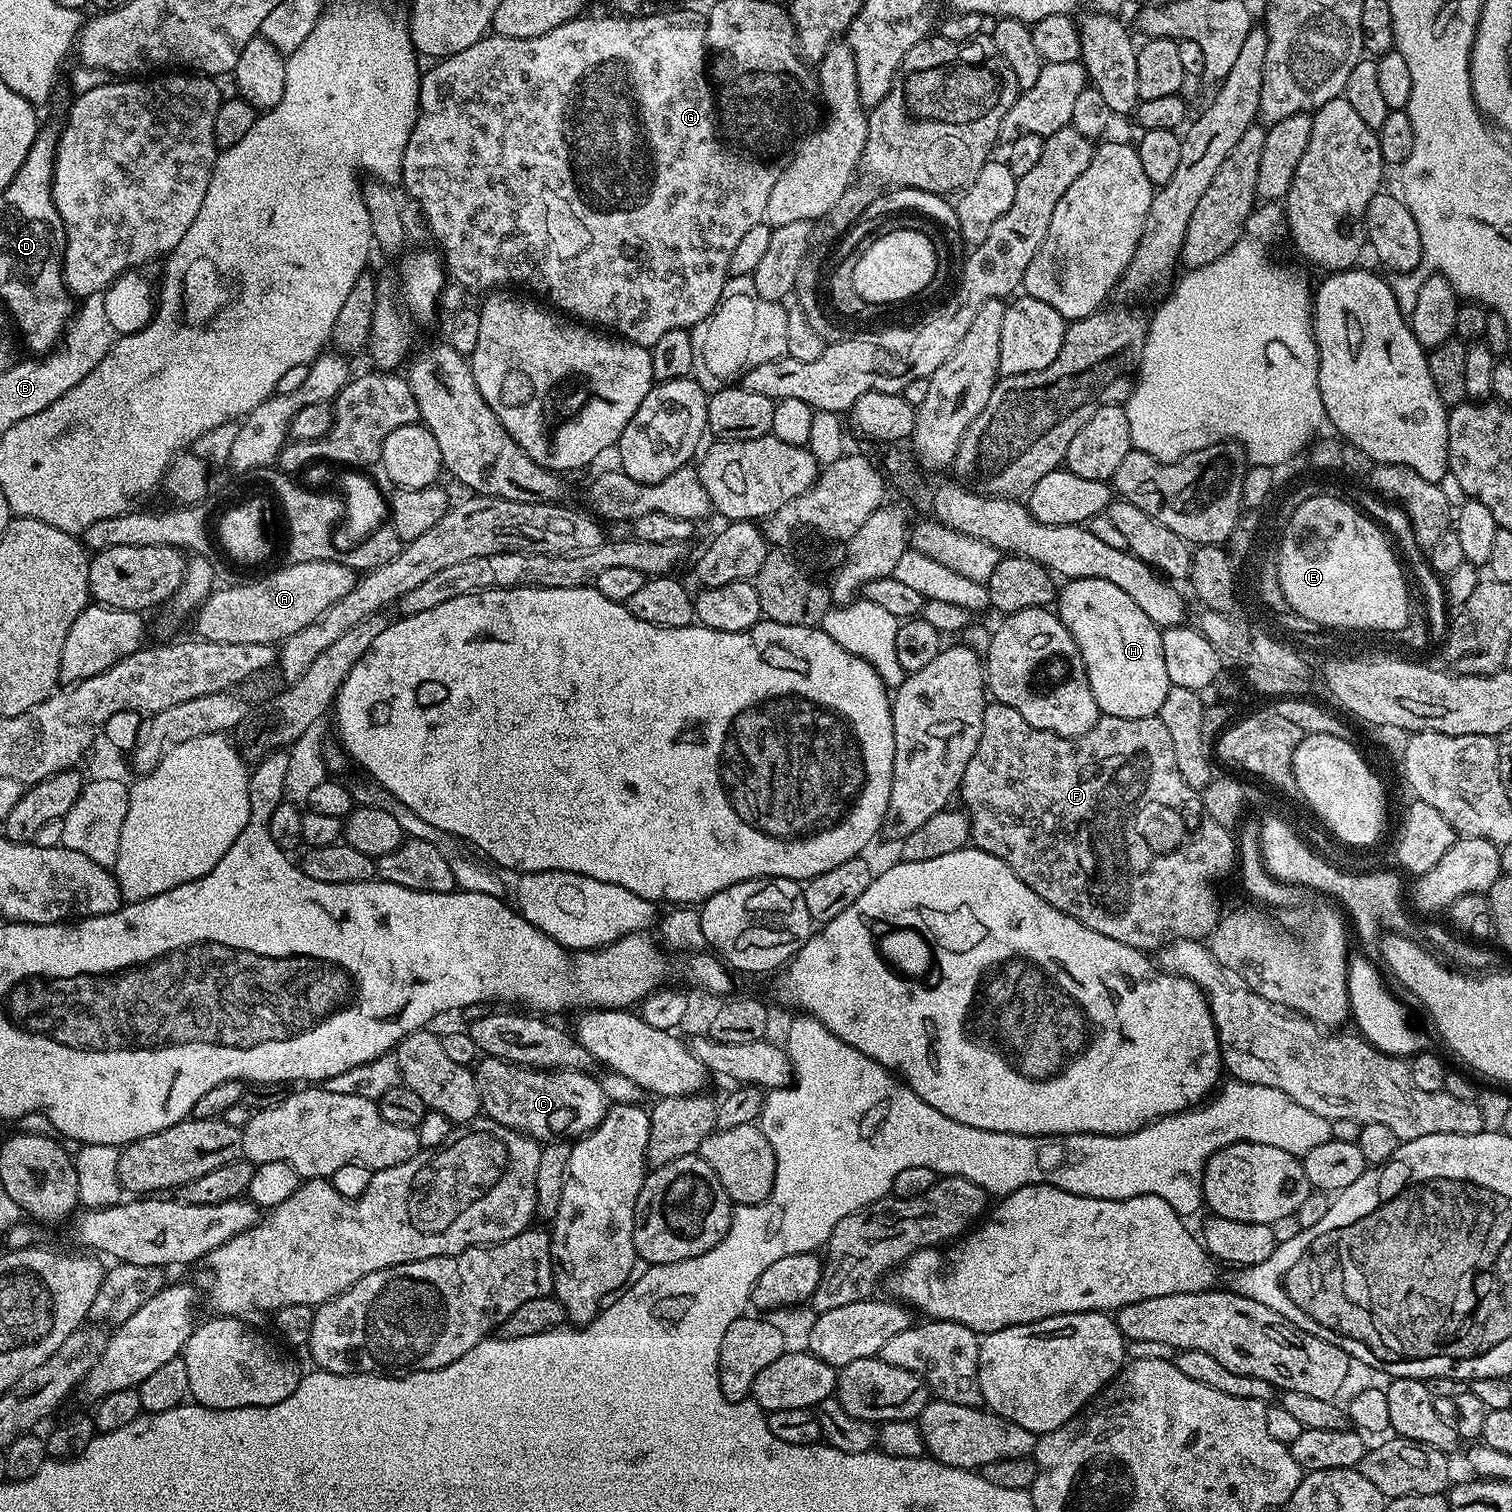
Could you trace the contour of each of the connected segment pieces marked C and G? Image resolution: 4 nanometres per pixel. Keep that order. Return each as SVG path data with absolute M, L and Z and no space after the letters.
M484 1056L474 1071L483 1115L537 1142L585 1136L600 1125L610 1107L599 1079L588 1072L519 1068L493 1056Z
M680 8L677 12L656 12L653 16L611 15L585 14L550 30L550 34L534 38L488 34L462 50L462 54L437 59L433 63L436 65L420 77L420 109L414 130L410 130L410 142L406 142L400 180L424 211L424 220L436 239L435 247L444 248L442 263L447 275L451 279L453 276L462 287L477 288L484 294L508 286L504 284L521 284L537 292L541 301L549 300L544 302L553 309L589 326L611 330L649 349L662 334L679 328L690 330L716 309L724 294L724 282L730 276L730 254L734 254L739 240L764 220L766 202L770 190L774 190L778 172L775 167L763 164L760 161L763 159L739 156L723 148L716 137L718 109L710 79L710 49L704 39L706 20L701 13L699 16L688 8Z

